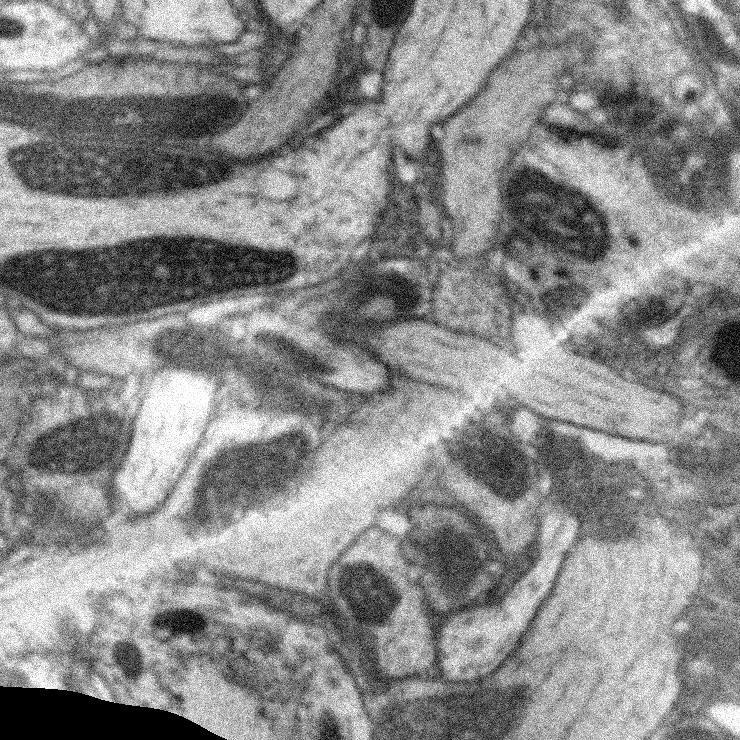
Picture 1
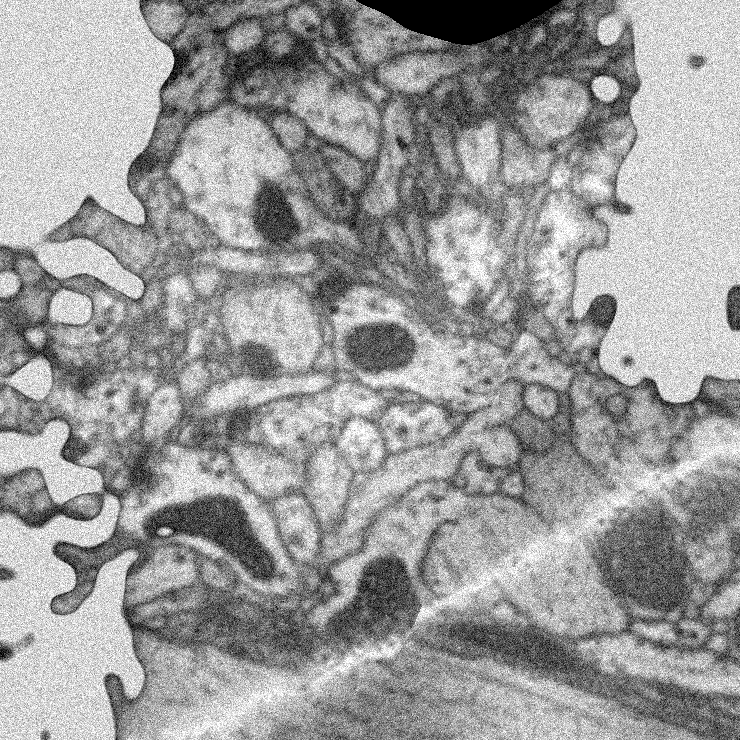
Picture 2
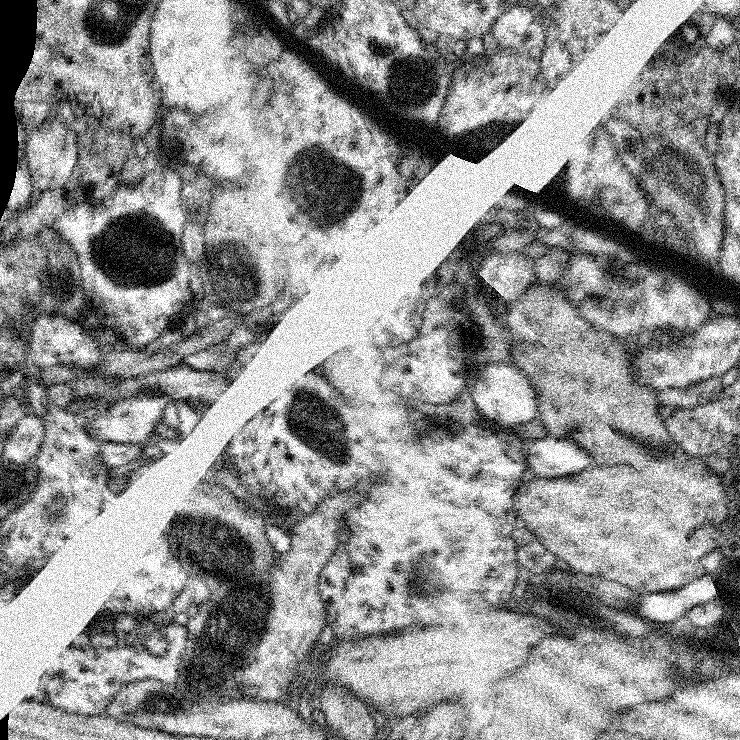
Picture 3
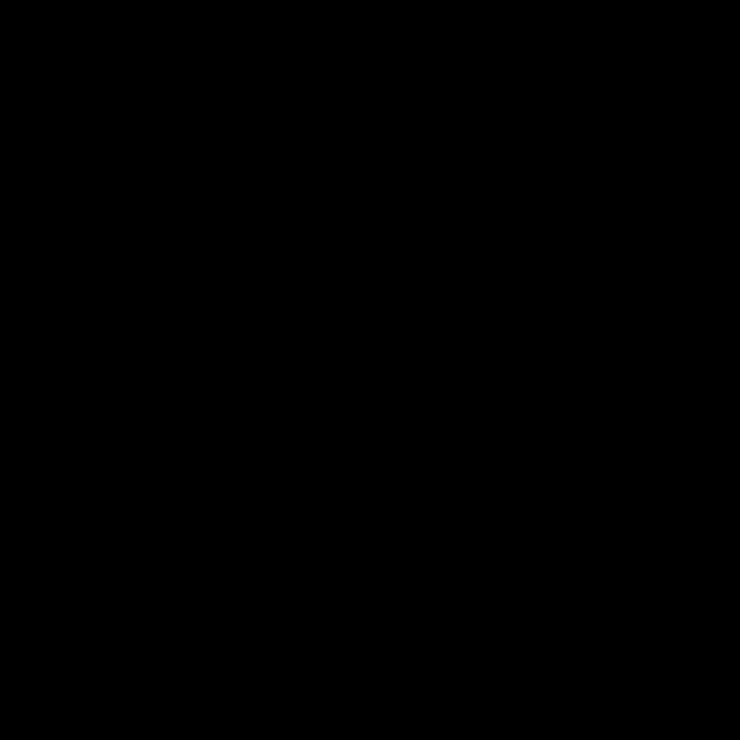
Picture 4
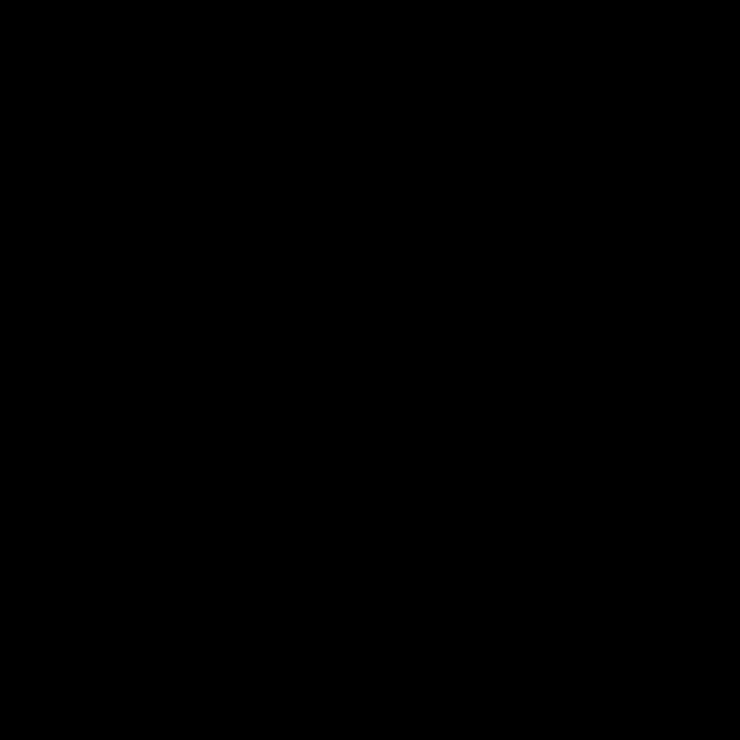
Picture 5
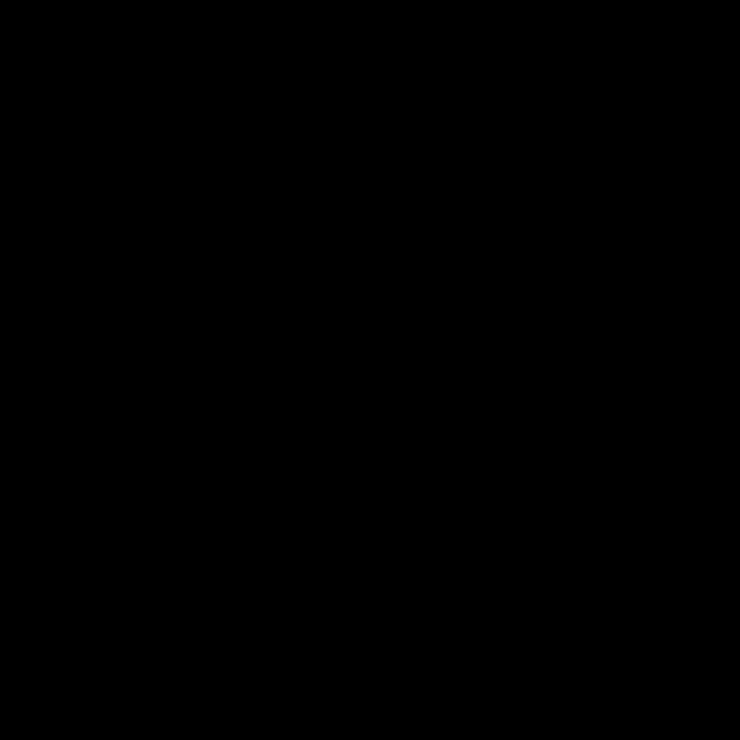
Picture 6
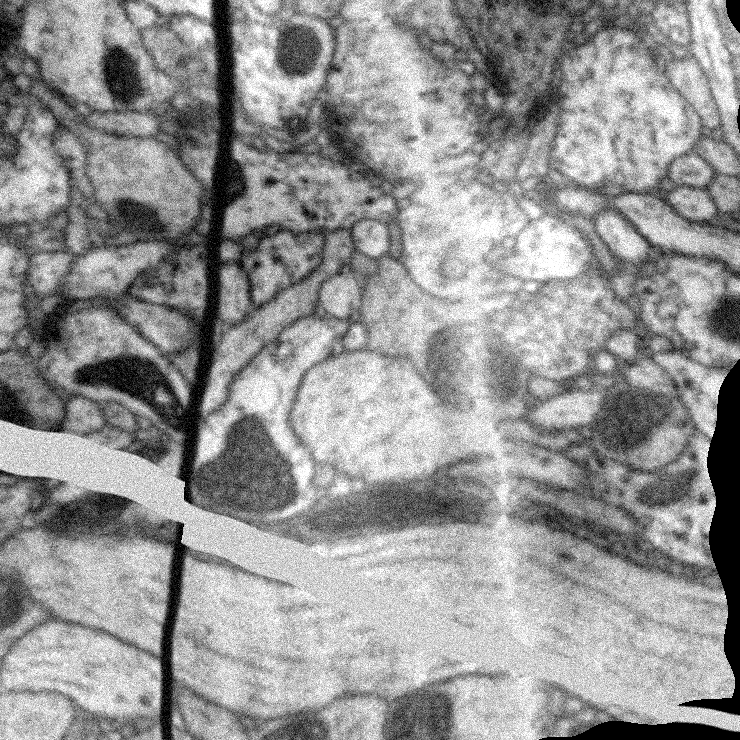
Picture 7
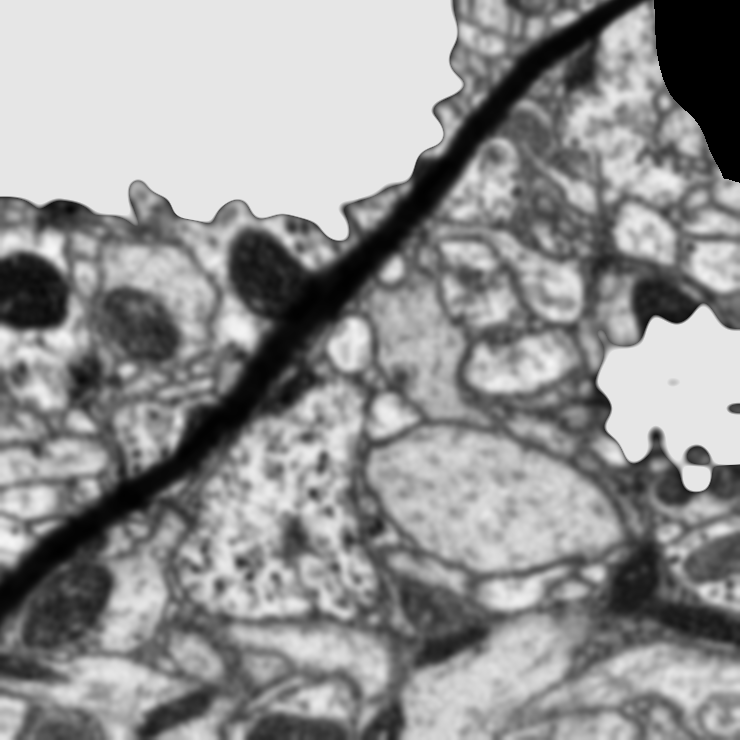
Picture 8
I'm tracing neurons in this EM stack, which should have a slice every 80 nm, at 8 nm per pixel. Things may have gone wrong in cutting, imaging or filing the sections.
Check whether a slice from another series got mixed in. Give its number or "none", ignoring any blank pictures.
1

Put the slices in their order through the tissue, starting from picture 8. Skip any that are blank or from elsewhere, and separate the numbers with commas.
8, 3, 7, 2

